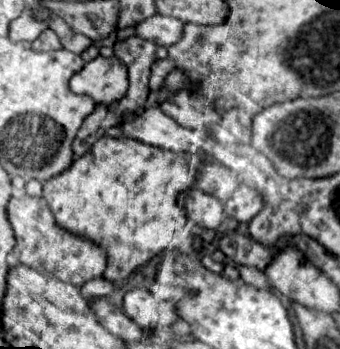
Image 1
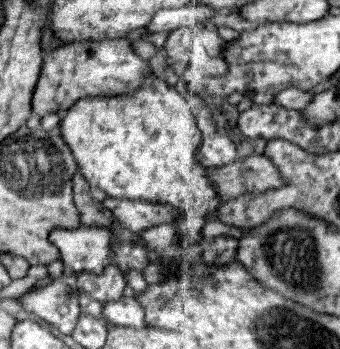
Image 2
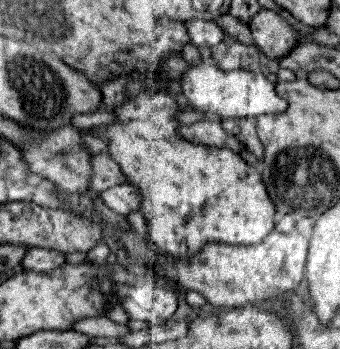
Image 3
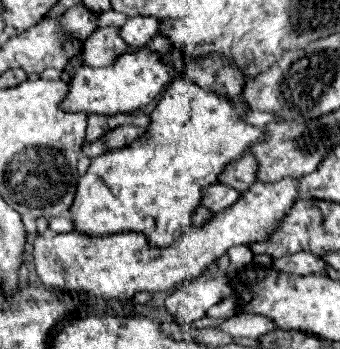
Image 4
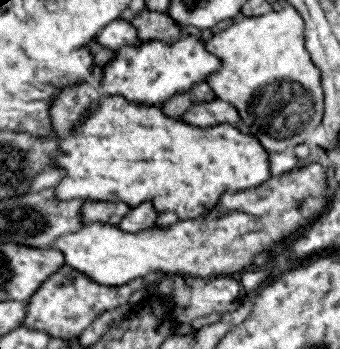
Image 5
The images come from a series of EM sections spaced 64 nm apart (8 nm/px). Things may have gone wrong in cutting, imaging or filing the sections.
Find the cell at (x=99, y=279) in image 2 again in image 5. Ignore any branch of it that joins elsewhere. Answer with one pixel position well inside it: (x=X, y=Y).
(x=150, y=24)

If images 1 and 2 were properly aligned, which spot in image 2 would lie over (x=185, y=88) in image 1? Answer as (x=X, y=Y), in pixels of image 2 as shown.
(x=160, y=262)

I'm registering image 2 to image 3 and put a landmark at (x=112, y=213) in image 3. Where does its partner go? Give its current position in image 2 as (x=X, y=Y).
(x=229, y=138)

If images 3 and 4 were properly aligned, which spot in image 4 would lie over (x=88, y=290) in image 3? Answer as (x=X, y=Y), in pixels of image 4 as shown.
(x=251, y=290)

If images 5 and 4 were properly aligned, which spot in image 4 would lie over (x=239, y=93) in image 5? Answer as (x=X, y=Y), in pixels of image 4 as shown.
(x=68, y=141)

